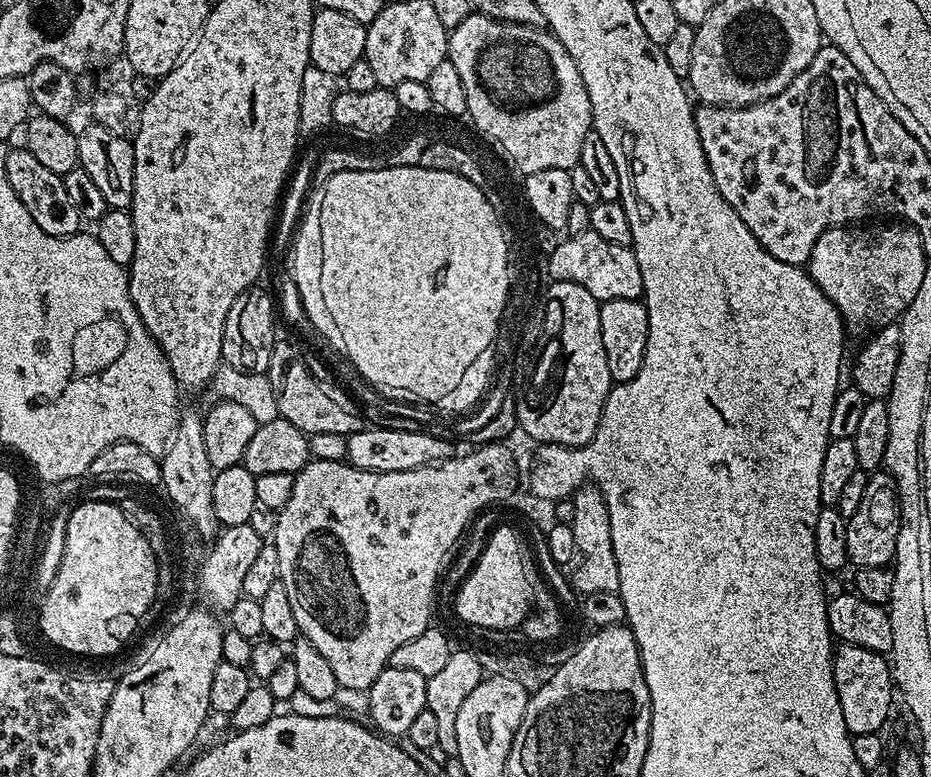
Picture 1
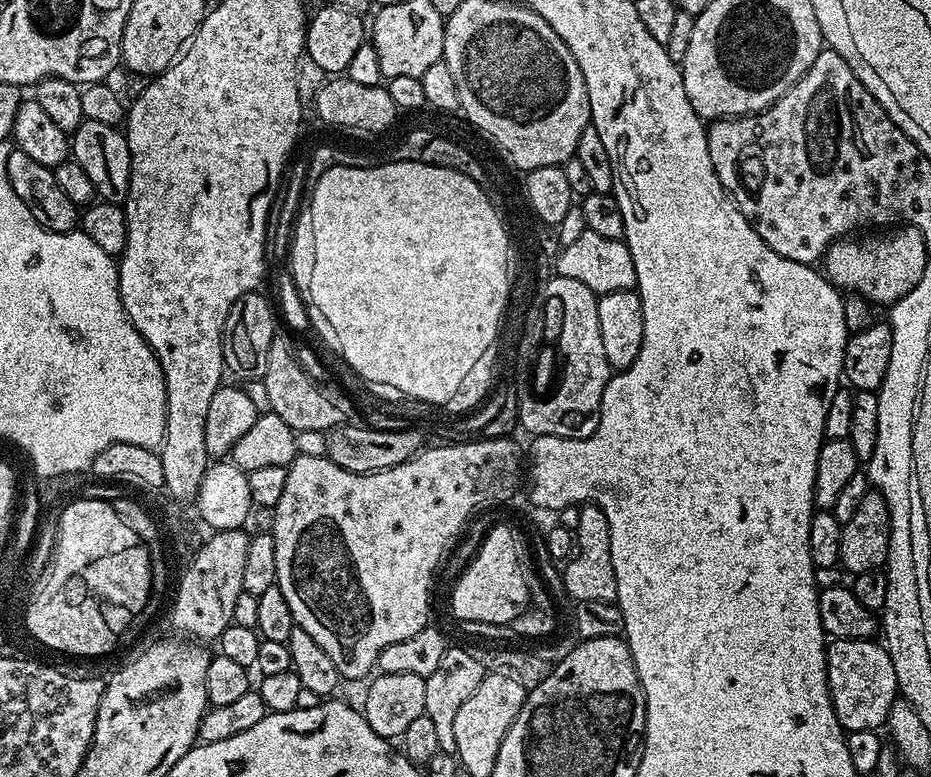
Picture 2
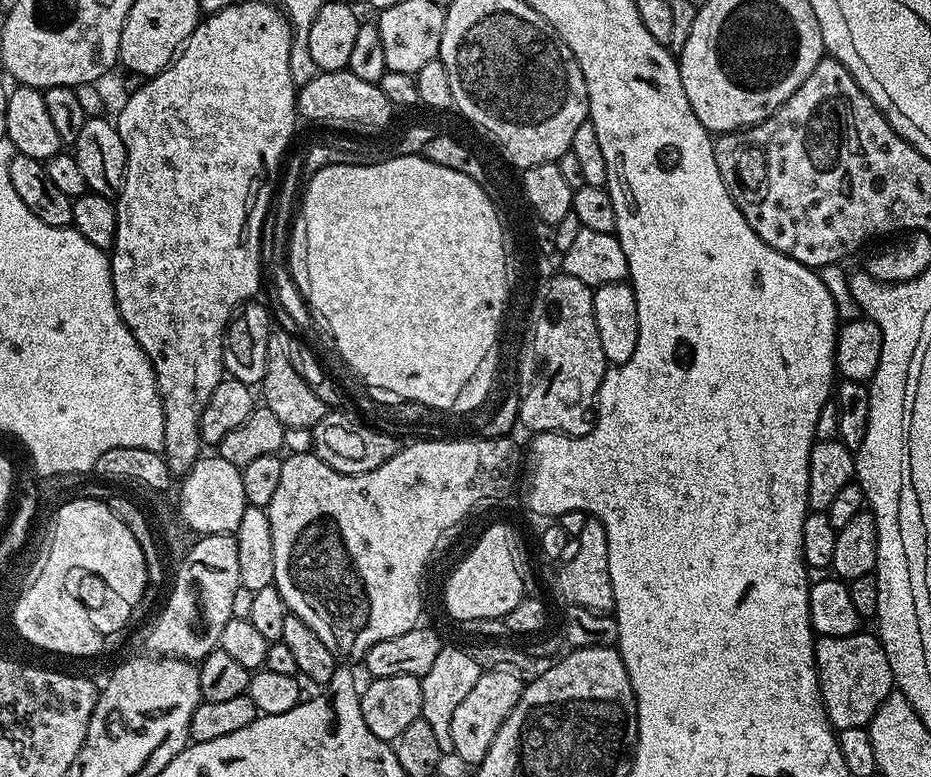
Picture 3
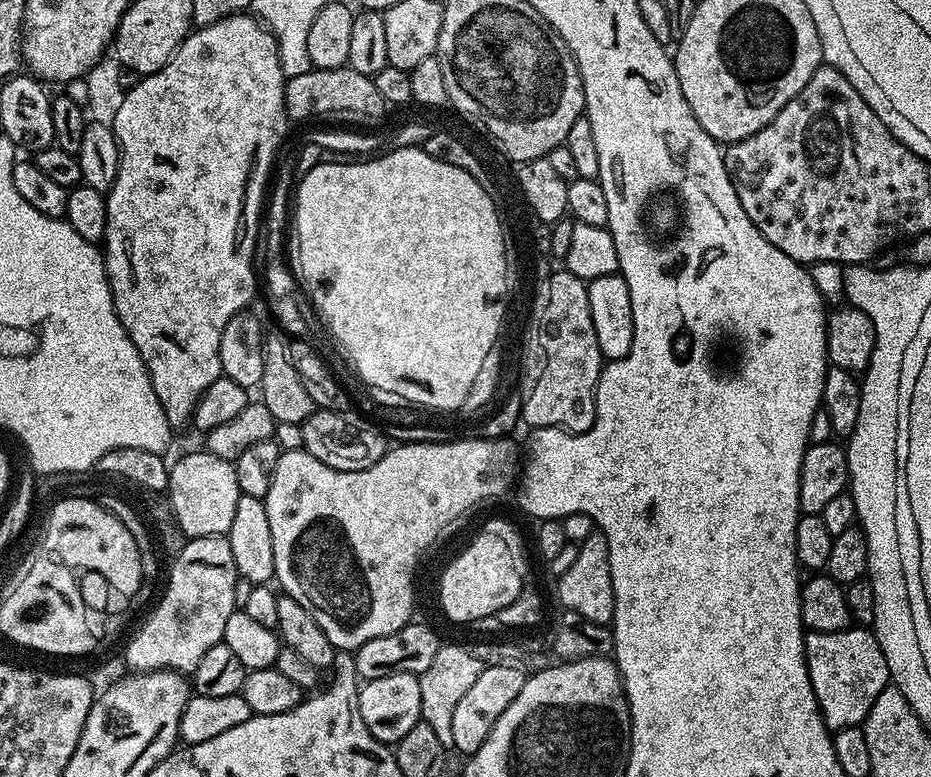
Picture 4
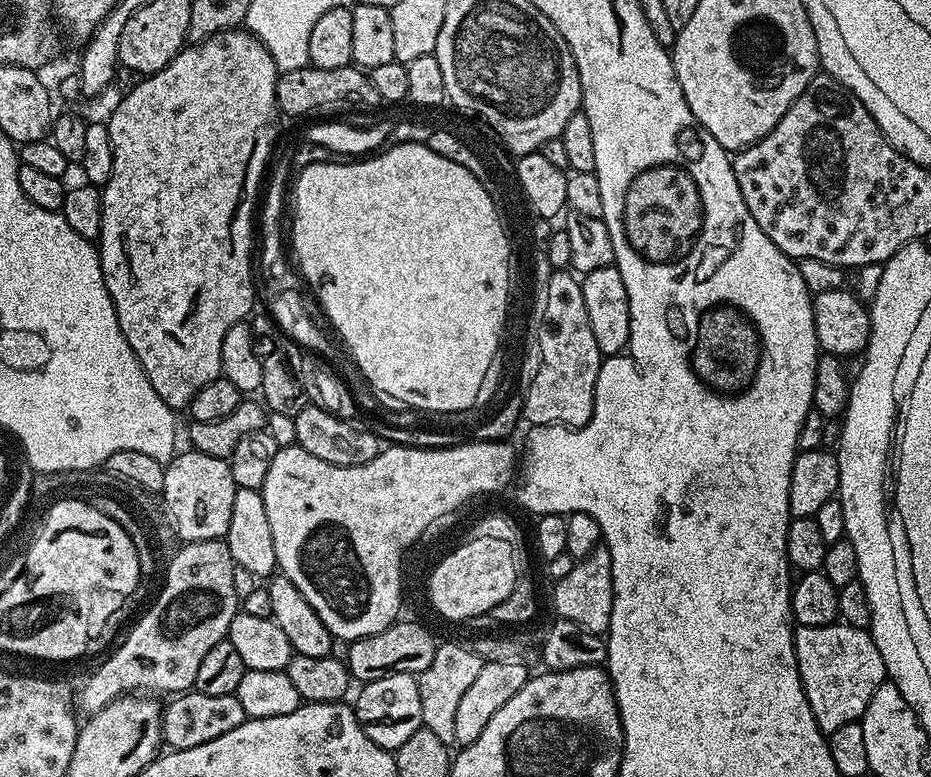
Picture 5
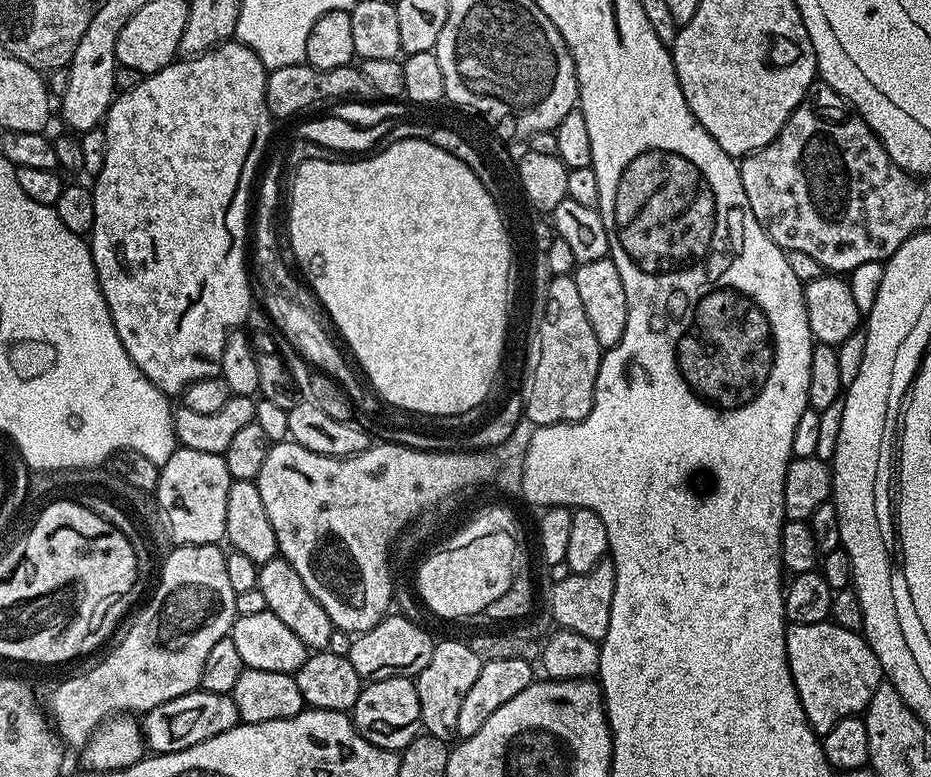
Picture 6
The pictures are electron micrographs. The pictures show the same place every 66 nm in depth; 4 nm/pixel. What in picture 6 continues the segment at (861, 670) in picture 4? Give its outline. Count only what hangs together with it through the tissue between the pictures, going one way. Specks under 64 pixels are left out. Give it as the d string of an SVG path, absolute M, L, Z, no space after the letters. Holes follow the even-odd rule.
M828 620L789 624L786 658L802 710L816 735L824 737L842 718L860 716L882 682L880 663L860 632L851 632Z

